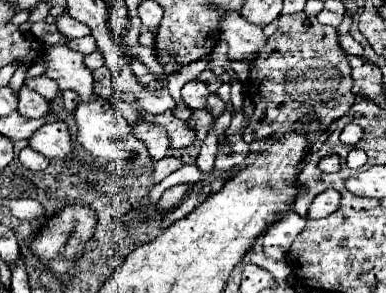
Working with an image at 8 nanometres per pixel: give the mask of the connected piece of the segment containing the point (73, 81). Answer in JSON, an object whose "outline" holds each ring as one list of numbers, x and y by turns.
{"outline":[[51,46,45,76,57,80,59,88,75,90,81,102,93,102,97,100,97,94,93,92,93,74,83,60,85,56,81,52,71,52,65,46]]}

